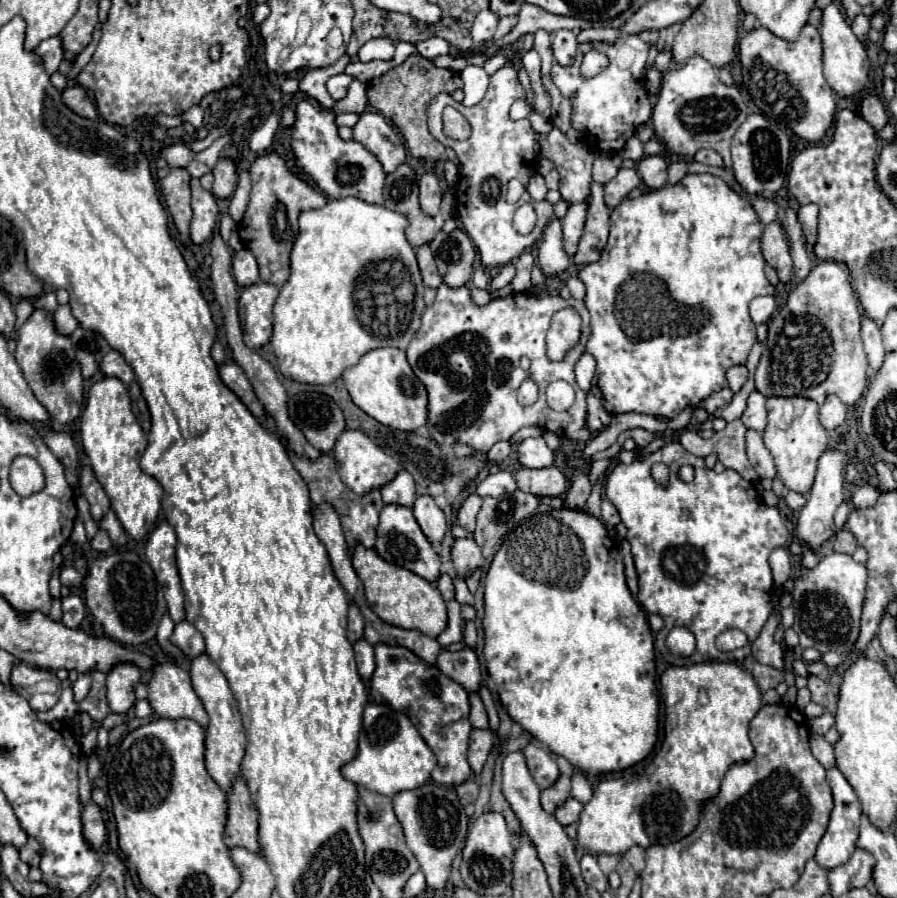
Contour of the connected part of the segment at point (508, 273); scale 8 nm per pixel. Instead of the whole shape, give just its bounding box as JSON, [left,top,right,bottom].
[489,264,515,292]

